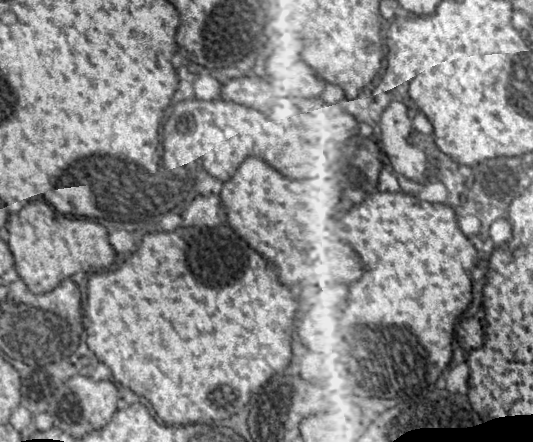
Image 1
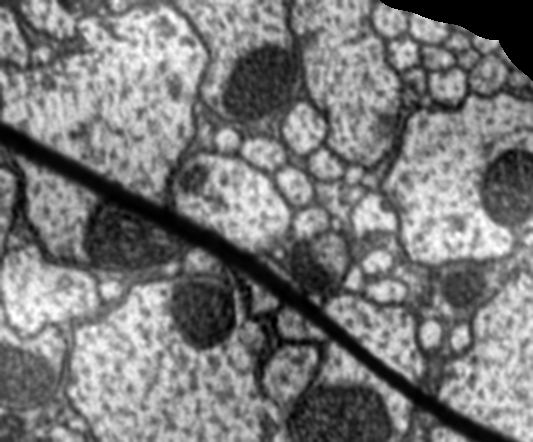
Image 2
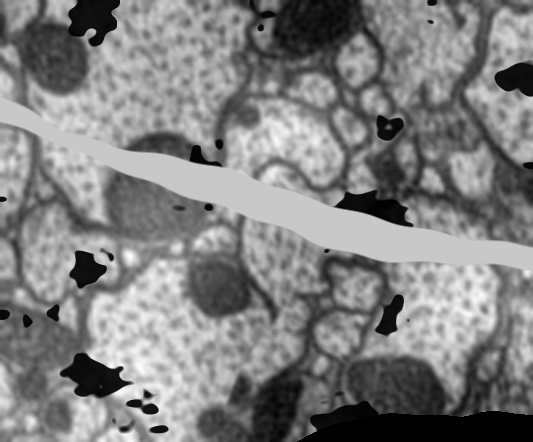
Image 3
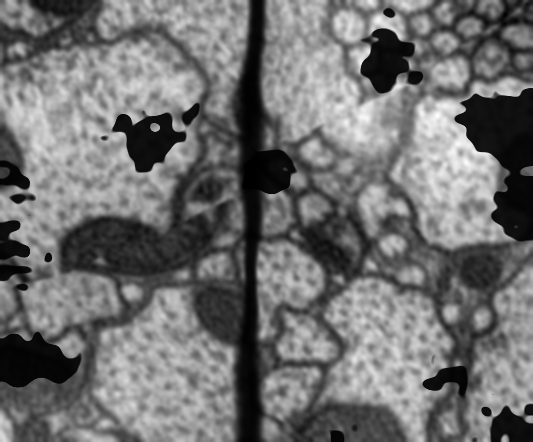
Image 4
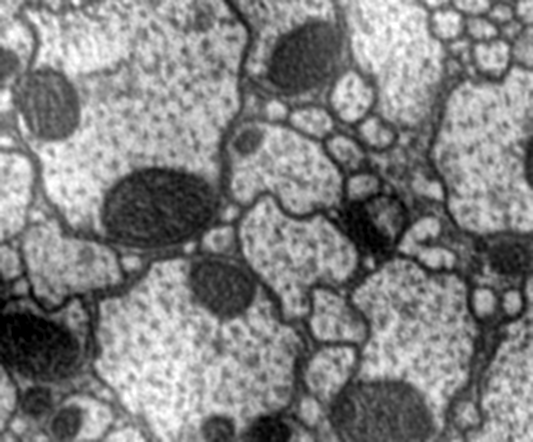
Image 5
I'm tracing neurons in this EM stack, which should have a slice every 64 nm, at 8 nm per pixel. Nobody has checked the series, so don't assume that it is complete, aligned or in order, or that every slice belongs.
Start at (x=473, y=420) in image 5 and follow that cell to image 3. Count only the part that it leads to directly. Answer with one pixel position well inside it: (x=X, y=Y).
(x=489, y=362)

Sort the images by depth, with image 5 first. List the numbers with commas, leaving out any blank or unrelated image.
5, 2, 4, 1, 3

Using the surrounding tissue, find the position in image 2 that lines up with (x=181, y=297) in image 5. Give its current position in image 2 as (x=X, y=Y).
(x=161, y=323)

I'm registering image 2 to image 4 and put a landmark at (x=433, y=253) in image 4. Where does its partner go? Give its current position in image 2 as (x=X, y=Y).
(x=417, y=270)

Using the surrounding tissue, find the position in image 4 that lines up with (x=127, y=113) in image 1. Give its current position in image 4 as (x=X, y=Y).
(x=139, y=179)

